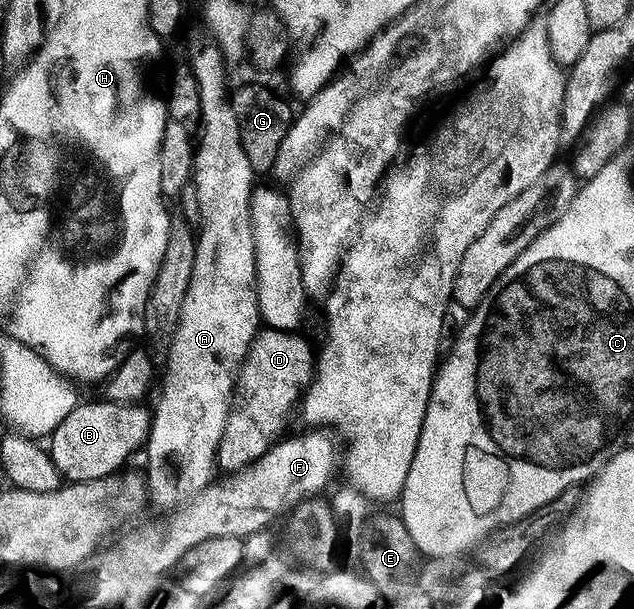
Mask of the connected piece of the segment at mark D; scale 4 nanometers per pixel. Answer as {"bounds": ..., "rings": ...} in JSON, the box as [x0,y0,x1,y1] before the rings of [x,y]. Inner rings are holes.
{"bounds":[217,328,315,475],"rings":[[[265,328],[251,344],[249,355],[237,373],[227,424],[223,424],[223,436],[217,449],[218,471],[225,470],[226,475],[236,474],[258,462],[286,433],[288,414],[292,410],[294,413],[315,373],[315,350],[299,335],[291,330]]]}

